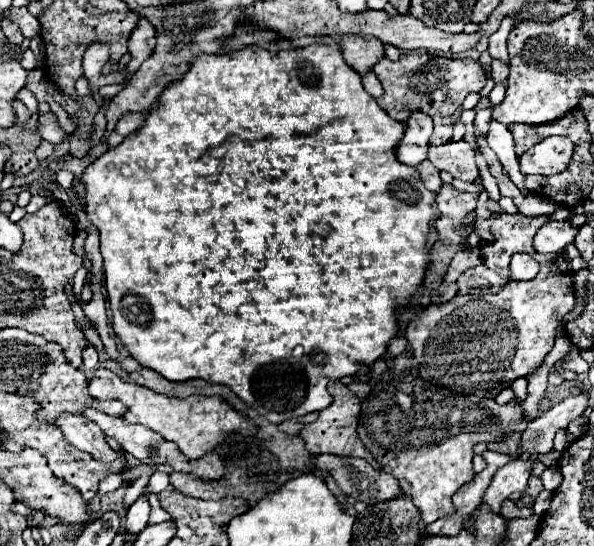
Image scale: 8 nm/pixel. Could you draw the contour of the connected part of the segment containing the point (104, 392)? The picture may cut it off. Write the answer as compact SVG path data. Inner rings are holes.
M96 371L94 379L90 381L90 393L92 395L96 393L94 395L96 399L120 399L128 409L122 415L122 421L140 423L140 425L146 425L148 429L160 433L166 441L176 443L188 459L198 459L204 453L212 451L224 439L224 433L232 433L232 431L256 433L256 425L248 417L236 413L218 395L214 395L214 397L190 395L186 399L168 397L168 395L160 395L148 387L124 381L124 379L120 379L120 375L116 375L112 371Z

